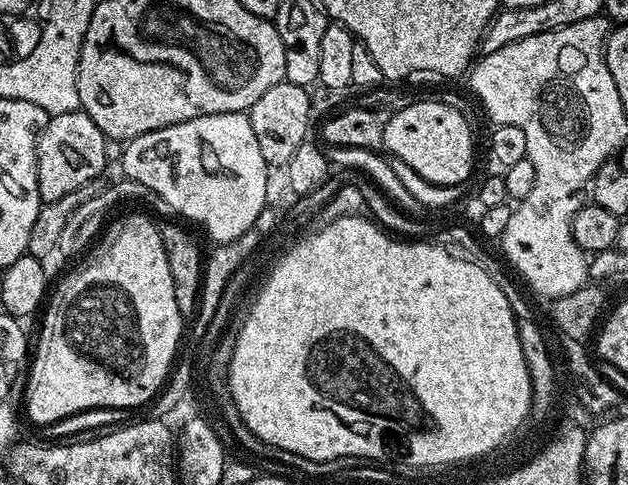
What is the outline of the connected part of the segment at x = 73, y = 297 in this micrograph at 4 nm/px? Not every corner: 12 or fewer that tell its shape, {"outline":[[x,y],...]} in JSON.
{"outline":[[125,216],[44,305],[25,412],[137,408],[183,317],[158,221]]}

